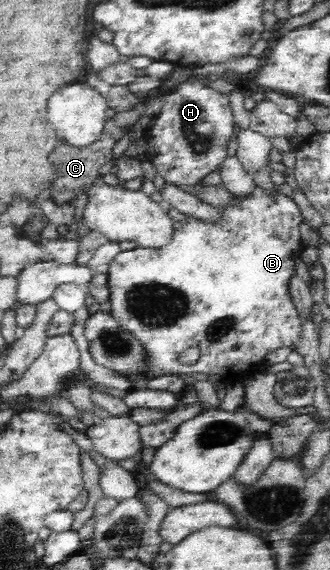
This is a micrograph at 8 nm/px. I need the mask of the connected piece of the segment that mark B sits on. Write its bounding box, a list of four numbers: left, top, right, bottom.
[108,185,307,385]

